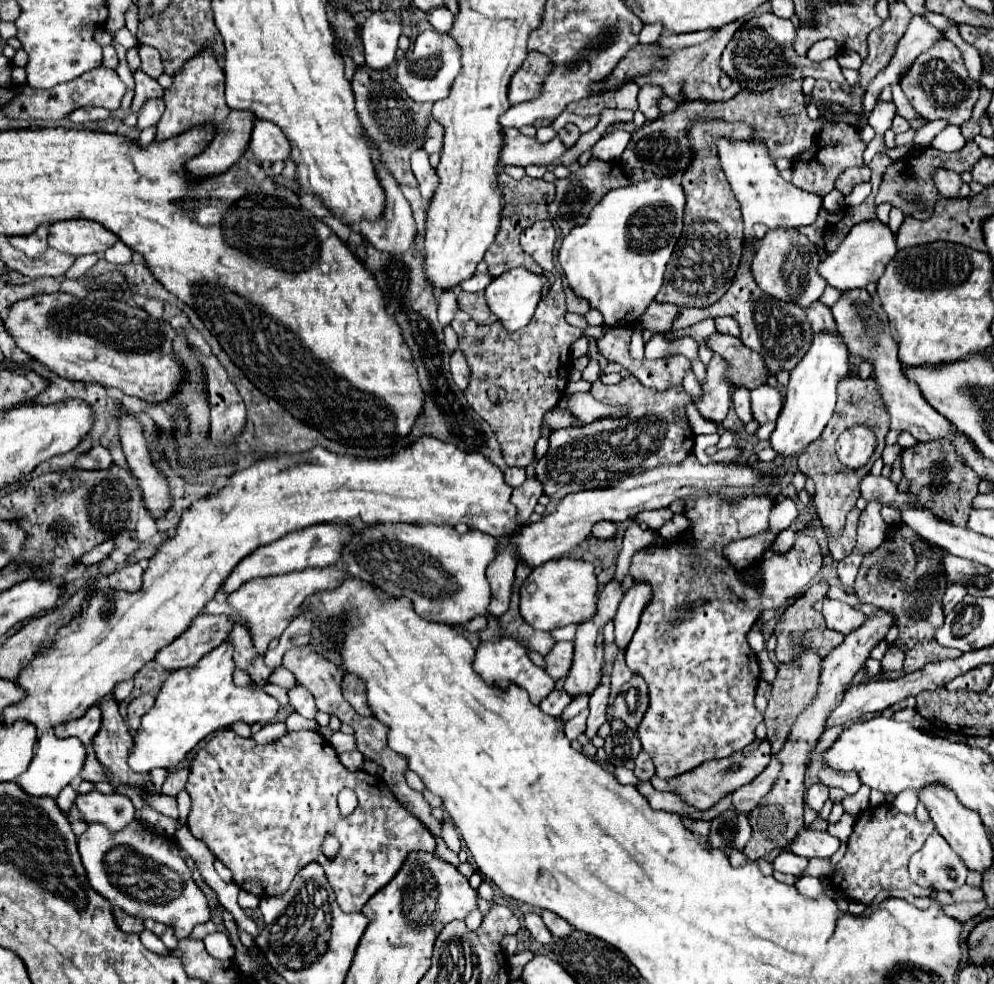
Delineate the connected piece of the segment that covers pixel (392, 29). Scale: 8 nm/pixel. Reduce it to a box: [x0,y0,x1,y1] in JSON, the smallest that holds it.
[360,9,402,69]

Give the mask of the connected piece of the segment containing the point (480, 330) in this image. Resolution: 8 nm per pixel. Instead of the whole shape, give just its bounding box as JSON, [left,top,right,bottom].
[452,221,582,467]

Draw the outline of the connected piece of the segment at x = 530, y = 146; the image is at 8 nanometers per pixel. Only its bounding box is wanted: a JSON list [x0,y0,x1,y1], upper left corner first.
[500,129,566,167]

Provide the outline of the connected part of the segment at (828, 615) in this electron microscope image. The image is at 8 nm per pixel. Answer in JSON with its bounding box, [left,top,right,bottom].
[822,599,864,635]

